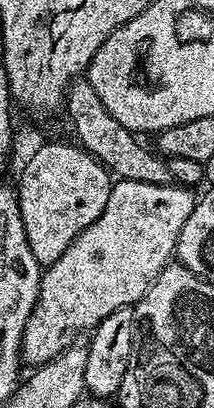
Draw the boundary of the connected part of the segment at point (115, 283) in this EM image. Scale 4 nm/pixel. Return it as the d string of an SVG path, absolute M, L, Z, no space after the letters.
M129 179L114 181L111 196L107 196L107 208L103 208L103 216L99 216L99 220L95 220L95 224L88 226L71 244L71 248L67 248L67 252L63 252L63 256L59 256L59 260L55 260L55 264L44 267L41 283L39 284L37 303L27 320L27 328L23 332L23 340L21 341L22 363L26 367L36 368L45 362L50 362L52 358L59 356L59 352L63 352L69 346L74 345L80 339L77 338L80 334L88 335L92 332L99 325L102 318L111 316L111 312L115 312L124 306L136 307L137 303L141 301L142 296L147 292L147 288L151 288L151 284L159 276L159 272L163 272L163 268L170 265L171 259L174 257L177 249L179 232L183 228L183 224L187 224L187 216L191 216L197 200L198 195L187 186L178 186L176 184L160 186L159 184L140 183L138 180Z

